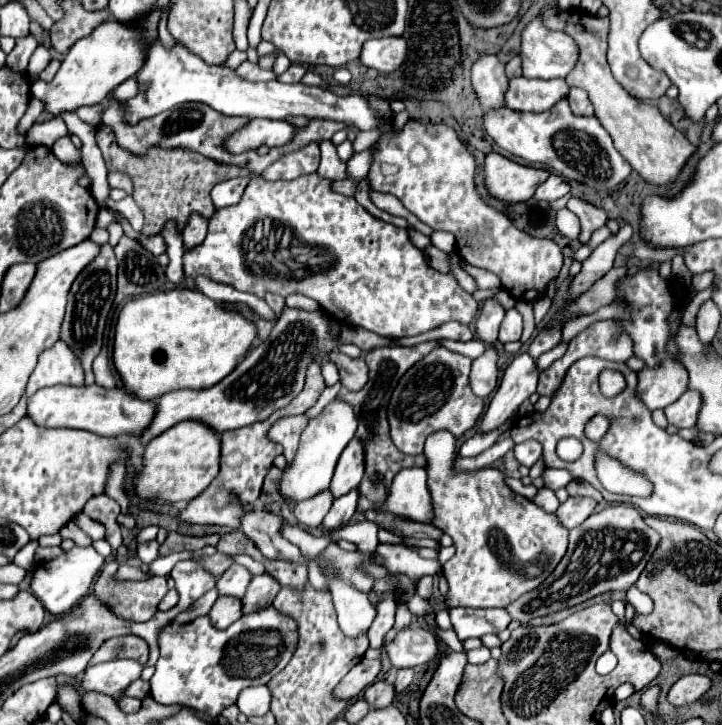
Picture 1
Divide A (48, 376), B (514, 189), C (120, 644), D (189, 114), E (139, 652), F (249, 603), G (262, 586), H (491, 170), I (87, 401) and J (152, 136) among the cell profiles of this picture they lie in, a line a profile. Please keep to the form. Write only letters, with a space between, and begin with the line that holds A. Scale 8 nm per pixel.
A
B H
C E
D J
F G
I

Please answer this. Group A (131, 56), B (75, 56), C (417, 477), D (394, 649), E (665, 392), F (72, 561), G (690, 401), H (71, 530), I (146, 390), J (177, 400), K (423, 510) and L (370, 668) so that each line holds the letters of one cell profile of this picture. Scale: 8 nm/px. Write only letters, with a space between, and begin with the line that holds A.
A B
C K
D
E
F
G
H
I
J
L

